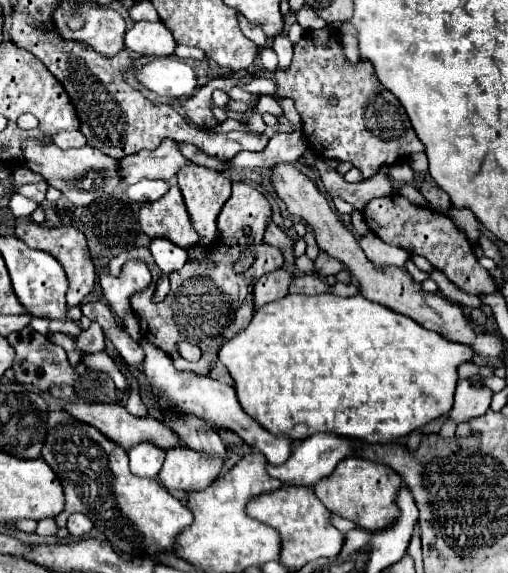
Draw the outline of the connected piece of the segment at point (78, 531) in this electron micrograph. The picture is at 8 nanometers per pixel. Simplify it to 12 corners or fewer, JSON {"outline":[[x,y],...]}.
{"outline":[[83,513],[69,515],[67,531],[83,537],[93,529]]}

